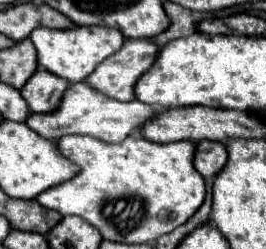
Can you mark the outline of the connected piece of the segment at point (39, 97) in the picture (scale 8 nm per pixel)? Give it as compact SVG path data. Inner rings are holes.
M38 69L20 93L28 101L32 113L52 113L58 109L68 87L70 83L66 83L66 79L58 79L56 75L50 75L50 71Z

